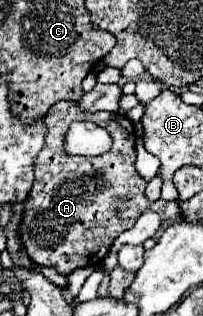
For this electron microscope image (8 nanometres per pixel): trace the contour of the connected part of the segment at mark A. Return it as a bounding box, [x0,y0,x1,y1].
[21,102,157,276]

